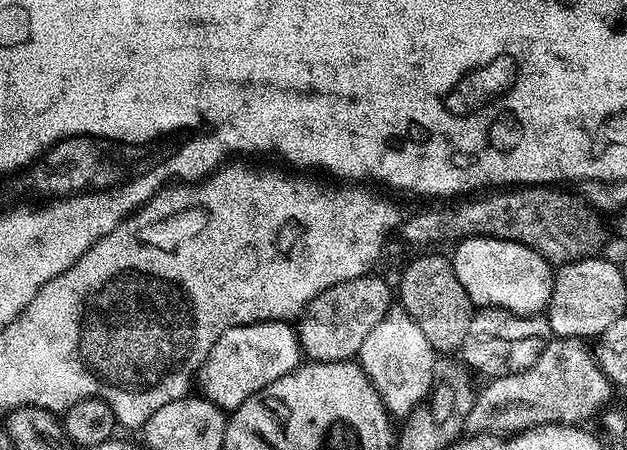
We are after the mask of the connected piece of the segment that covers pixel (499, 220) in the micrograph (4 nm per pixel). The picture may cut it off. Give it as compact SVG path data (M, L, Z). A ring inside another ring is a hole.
M516 186L511 190L492 190L475 198L464 198L459 202L449 203L452 204L449 208L428 208L425 212L416 212L409 220L407 217L399 225L398 232L401 232L410 243L417 244L420 247L417 249L420 250L429 246L440 246L436 244L455 246L469 236L489 236L530 246L530 250L542 254L546 263L553 266L599 257L603 253L600 251L603 250L604 243L608 240L608 228L604 225L605 217L589 204L581 193L579 196L578 193L567 192L566 189L564 186Z

